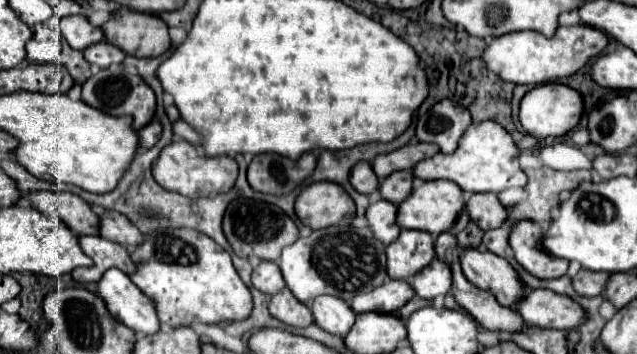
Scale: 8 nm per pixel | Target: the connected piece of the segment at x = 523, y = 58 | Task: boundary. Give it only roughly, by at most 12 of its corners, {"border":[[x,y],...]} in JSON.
{"border":[[587,25],[515,31],[481,53],[515,85],[573,75],[607,45]]}

